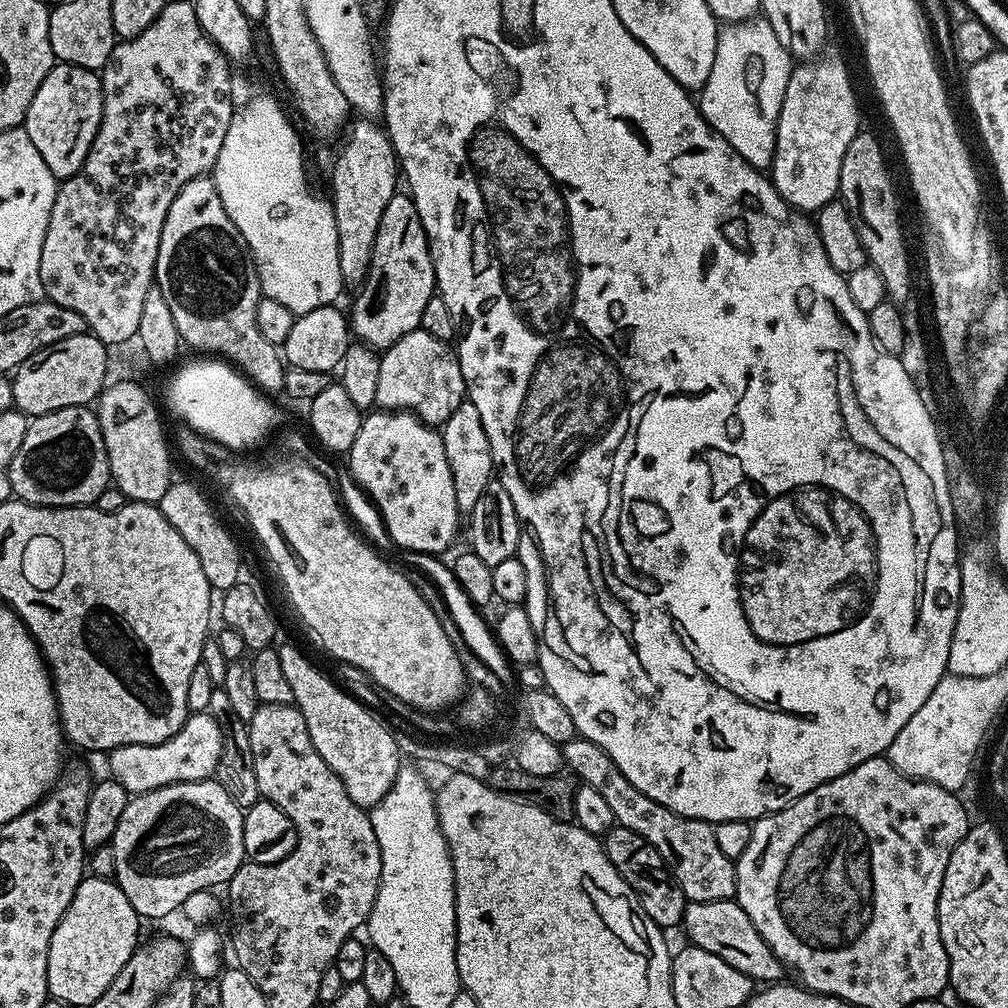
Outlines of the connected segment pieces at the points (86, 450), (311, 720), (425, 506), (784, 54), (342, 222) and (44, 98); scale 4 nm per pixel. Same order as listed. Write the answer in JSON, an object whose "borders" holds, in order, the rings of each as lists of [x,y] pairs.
{"borders":[[[[66,406],[62,410],[54,410],[45,416],[35,417],[28,425],[26,438],[22,438],[22,446],[18,446],[18,454],[14,454],[14,458],[6,466],[6,471],[10,478],[13,497],[18,500],[25,500],[27,504],[41,504],[43,508],[78,508],[95,505],[98,494],[102,494],[102,490],[106,490],[110,486],[106,442],[102,442],[102,430],[95,411],[88,406]]],[[[292,644],[279,645],[282,670],[294,690],[292,703],[306,718],[310,742],[322,754],[326,766],[338,774],[346,794],[354,798],[359,808],[371,810],[394,786],[402,767],[402,756],[396,747],[396,736],[374,713],[363,708],[348,692],[343,692],[326,673],[315,668]]],[[[372,410],[360,421],[358,438],[354,438],[354,446],[346,453],[350,476],[367,492],[369,498],[376,504],[377,510],[381,512],[384,526],[387,529],[388,539],[393,545],[400,548],[408,548],[409,553],[433,553],[444,554],[444,551],[456,540],[456,531],[462,528],[462,513],[458,506],[458,497],[454,494],[454,474],[450,472],[450,462],[446,458],[446,446],[443,435],[433,425],[424,423],[419,416],[407,410]]],[[[753,18],[719,29],[713,69],[698,92],[698,111],[717,136],[726,138],[750,166],[771,169],[776,124],[793,67],[787,50],[778,42],[778,34],[774,34],[767,20]]],[[[356,119],[347,125],[339,141],[340,153],[332,164],[332,196],[330,195],[338,230],[338,266],[342,270],[345,285],[348,286],[363,284],[364,277],[368,275],[374,254],[374,238],[378,238],[382,213],[386,211],[390,198],[398,192],[398,161],[387,131],[375,119]]],[[[57,62],[52,65],[50,74],[42,78],[42,86],[38,86],[38,94],[34,94],[30,110],[26,110],[22,127],[30,134],[30,142],[34,142],[38,154],[42,154],[42,162],[50,166],[50,174],[54,174],[57,181],[70,179],[82,162],[86,162],[86,154],[90,154],[90,146],[102,122],[103,109],[104,86],[93,69]]]]}

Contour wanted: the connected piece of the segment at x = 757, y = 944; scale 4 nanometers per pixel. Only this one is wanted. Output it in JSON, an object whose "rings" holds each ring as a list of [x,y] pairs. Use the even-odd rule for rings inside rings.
{"rings":[[[735,899],[685,903],[683,928],[688,935],[687,943],[691,947],[710,950],[710,954],[718,954],[722,962],[730,962],[734,970],[742,970],[742,974],[749,976],[752,981],[780,982],[785,979],[784,965],[770,950],[770,946],[766,946],[762,934],[754,930],[754,922],[750,922],[746,910],[742,910],[742,906],[736,903]]]}

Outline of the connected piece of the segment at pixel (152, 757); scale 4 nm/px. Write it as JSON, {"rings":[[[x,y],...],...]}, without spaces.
{"rings":[[[193,712],[178,730],[166,742],[161,744],[131,744],[130,746],[118,746],[107,753],[108,768],[111,779],[116,780],[129,792],[149,792],[162,786],[177,784],[178,782],[194,782],[195,780],[207,780],[215,777],[218,758],[222,758],[222,730],[220,724],[208,712]]]}

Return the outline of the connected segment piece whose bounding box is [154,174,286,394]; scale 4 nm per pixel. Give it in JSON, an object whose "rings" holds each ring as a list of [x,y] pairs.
{"rings":[[[205,174],[186,182],[182,190],[178,190],[174,202],[170,202],[166,222],[162,222],[162,238],[158,242],[154,284],[162,290],[162,298],[166,298],[170,314],[174,314],[174,326],[178,326],[181,341],[187,347],[189,344],[193,353],[228,361],[263,393],[283,393],[286,361],[281,349],[258,330],[258,302],[262,295],[260,275],[246,238],[242,238],[238,226],[230,222],[230,214],[226,214],[226,206],[222,206],[222,198],[218,198],[216,181],[211,175]]]}

